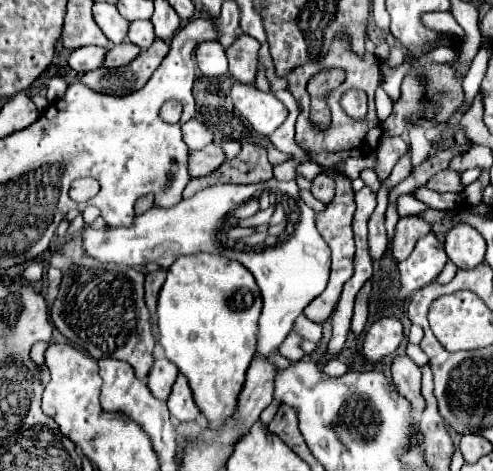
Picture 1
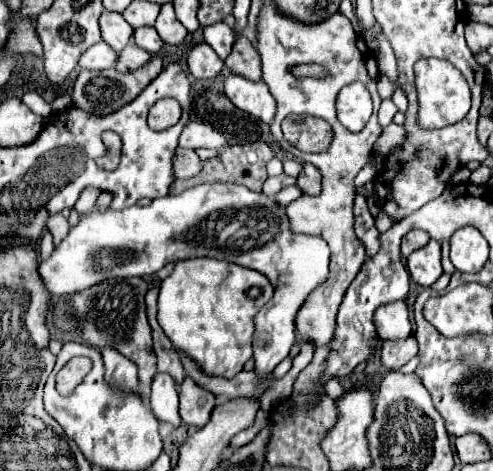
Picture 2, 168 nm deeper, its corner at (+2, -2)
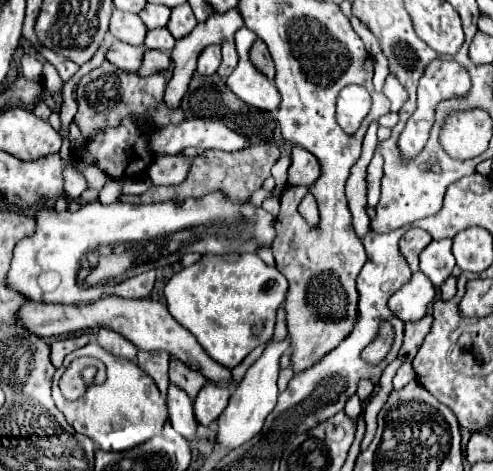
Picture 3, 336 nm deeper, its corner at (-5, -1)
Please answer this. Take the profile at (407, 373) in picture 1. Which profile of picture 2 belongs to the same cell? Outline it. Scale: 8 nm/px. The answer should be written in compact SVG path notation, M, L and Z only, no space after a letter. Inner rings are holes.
M409 336L405 340L387 340L383 344L383 352L381 352L381 362L387 370L391 368L399 368L403 364L407 364L413 356L417 354L417 340L415 336Z

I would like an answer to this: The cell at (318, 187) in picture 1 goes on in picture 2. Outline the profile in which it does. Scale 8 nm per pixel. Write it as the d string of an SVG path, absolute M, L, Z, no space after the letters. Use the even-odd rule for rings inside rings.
M303 162L303 170L297 176L297 186L301 188L303 194L317 196L321 192L321 174L313 164Z

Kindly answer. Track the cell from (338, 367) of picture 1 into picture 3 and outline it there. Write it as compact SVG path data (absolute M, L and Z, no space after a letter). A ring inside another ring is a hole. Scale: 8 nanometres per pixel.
M356 393L346 401L344 411L346 411L348 415L352 415L352 417L360 417L360 415L362 415L362 401L360 401L360 397L358 397Z

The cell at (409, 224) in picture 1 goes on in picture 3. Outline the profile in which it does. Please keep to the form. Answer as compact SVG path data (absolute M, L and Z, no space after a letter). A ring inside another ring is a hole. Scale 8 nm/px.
M408 229L406 235L400 239L400 253L404 255L412 271L418 271L418 255L430 241L432 237L424 229Z

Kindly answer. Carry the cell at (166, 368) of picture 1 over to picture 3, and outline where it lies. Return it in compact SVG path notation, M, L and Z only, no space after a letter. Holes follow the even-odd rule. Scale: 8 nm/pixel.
M170 385L168 387L168 415L170 415L170 425L184 437L192 437L196 431L196 417L192 409L190 397L180 391L180 387Z

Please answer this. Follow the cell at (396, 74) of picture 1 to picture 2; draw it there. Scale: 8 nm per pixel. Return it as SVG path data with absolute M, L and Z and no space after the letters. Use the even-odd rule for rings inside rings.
M391 99L382 101L378 111L378 122L382 129L393 122L393 118L397 112L397 107Z

